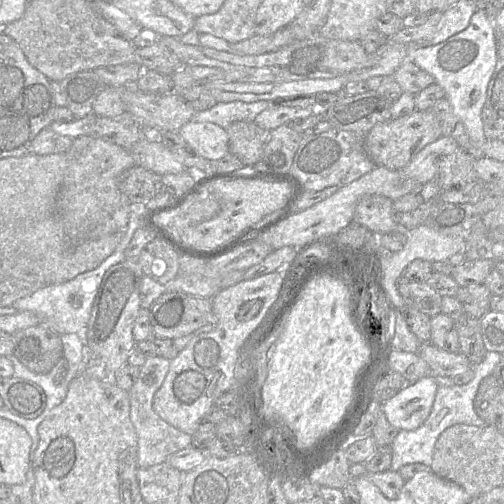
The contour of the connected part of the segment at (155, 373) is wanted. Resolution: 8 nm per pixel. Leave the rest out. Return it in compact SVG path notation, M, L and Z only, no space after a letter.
M160 356L148 357L140 367L139 376L128 392L130 399L130 419L134 425L138 440L139 468L148 468L164 463L170 455L191 446L191 435L171 426L153 410L154 395L168 374L170 361Z

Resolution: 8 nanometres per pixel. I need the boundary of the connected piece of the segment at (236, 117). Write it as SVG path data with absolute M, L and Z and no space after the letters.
M242 101L217 102L209 109L196 112L191 121L211 122L224 129L236 121L254 121L255 117L270 107L271 102L256 101L246 103Z

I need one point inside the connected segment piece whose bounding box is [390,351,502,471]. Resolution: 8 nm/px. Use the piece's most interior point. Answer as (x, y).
(454, 404)

